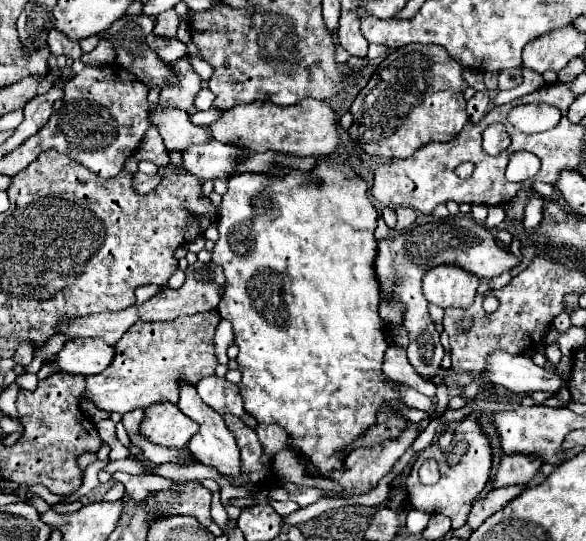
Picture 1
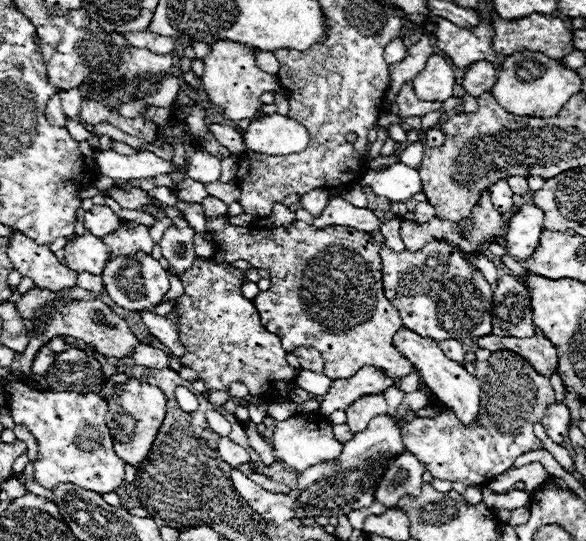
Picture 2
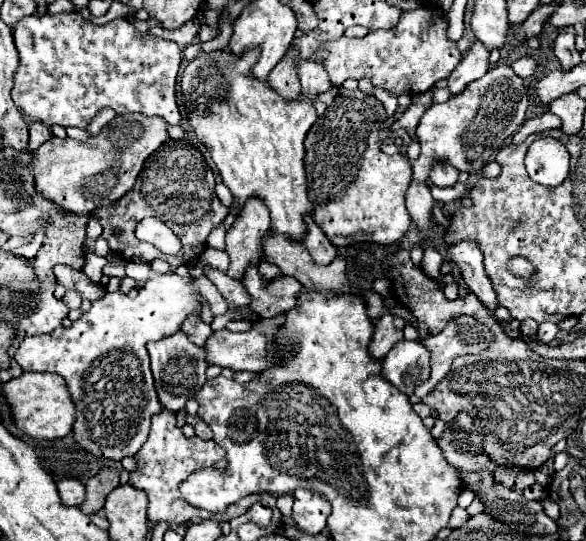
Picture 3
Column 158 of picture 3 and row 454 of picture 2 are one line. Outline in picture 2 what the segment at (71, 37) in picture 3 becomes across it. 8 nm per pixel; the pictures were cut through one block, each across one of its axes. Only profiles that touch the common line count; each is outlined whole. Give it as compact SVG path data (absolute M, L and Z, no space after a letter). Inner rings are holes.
M24 380L6 384L10 400L10 416L16 424L26 424L38 440L38 456L34 460L34 478L40 486L50 488L58 482L74 482L86 490L106 494L116 490L124 480L124 460L116 456L110 430L104 422L108 404L98 394L78 392L38 392Z

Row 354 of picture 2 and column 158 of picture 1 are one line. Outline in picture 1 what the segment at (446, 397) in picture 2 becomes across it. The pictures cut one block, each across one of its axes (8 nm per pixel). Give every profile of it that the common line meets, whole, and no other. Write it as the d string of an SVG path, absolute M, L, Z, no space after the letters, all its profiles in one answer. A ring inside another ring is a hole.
M158 402L158 406L146 408L140 424L142 438L166 448L184 448L196 432L198 424L186 418L172 402Z

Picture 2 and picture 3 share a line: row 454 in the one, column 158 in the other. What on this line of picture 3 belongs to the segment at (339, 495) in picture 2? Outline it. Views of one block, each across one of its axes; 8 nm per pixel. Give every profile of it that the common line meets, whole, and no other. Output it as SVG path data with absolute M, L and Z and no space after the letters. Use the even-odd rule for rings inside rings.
M178 330L176 334L164 336L158 342L148 342L148 354L150 354L150 362L152 362L156 392L158 392L162 406L170 412L182 410L184 404L190 398L194 398L196 390L202 388L202 384L206 382L206 368L208 368L206 350L192 344L188 340L188 336L182 330Z

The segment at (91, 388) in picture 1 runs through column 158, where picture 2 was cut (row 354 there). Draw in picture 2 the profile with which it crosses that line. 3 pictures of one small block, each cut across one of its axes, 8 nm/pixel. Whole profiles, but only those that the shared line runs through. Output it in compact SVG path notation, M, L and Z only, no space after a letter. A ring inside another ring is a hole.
M226 216L208 218L208 232L212 232L214 244L224 252L224 260L232 264L234 260L246 260L254 268L264 268L270 272L272 286L254 298L254 306L260 312L262 326L282 340L286 352L298 346L316 348L326 362L326 376L330 380L350 378L364 364L378 366L392 374L392 378L404 378L414 368L408 358L404 358L394 346L392 336L402 328L402 320L392 302L384 296L382 288L382 258L378 254L380 246L372 240L368 232L350 226L328 226L314 228L304 222L292 222L290 228L276 226L272 230L252 230L240 228L226 222Z

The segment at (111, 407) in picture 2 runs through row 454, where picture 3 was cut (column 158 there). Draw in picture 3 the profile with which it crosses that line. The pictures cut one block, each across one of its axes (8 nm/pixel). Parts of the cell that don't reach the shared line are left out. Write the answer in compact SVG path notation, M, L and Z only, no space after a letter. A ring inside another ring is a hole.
M122 114L106 124L96 136L86 140L50 138L32 154L30 174L42 198L54 202L68 214L90 214L96 208L110 206L120 200L136 182L136 176L150 156L166 140L166 122L162 118L146 118L144 114Z

